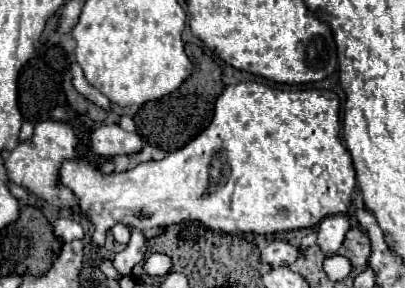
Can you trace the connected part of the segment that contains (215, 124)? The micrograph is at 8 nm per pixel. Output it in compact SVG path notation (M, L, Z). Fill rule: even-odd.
M240 82L234 86L228 86L220 98L216 100L216 108L214 108L214 118L210 122L210 126L196 136L192 142L188 142L184 148L168 154L166 158L158 160L158 162L142 162L130 170L124 172L112 172L112 174L104 174L96 164L92 164L90 160L84 158L74 158L74 160L66 160L60 166L58 172L58 182L68 188L74 194L76 200L76 214L86 216L94 228L96 228L96 238L102 238L104 232L108 232L114 224L126 224L132 228L164 228L168 224L176 224L182 220L198 220L202 222L206 228L210 230L218 230L218 232L226 232L226 234L274 234L274 232L288 232L288 230L296 230L296 228L310 228L316 226L322 218L332 216L332 214L346 214L348 206L352 202L352 192L356 188L356 178L354 178L354 168L350 168L350 154L344 148L342 140L340 140L340 120L338 120L338 112L340 112L340 98L330 90L282 90L282 88L274 88L262 82Z

